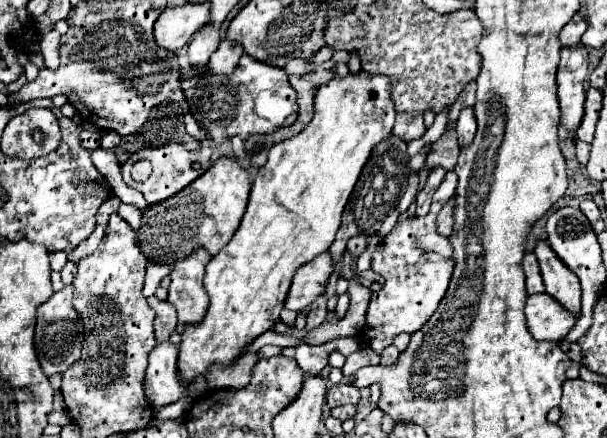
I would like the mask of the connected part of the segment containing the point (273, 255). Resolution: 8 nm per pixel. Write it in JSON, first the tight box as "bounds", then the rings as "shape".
{"bounds":[179,71,395,383],"shape":[[[367,71],[349,73],[345,77],[335,75],[331,81],[323,83],[315,91],[313,109],[313,119],[301,133],[271,147],[269,161],[259,169],[253,181],[247,211],[239,229],[235,231],[233,239],[215,257],[211,257],[205,269],[203,285],[209,295],[209,311],[199,325],[185,329],[179,347],[179,371],[187,375],[189,383],[195,377],[205,375],[211,363],[233,363],[245,345],[249,345],[257,335],[273,329],[283,309],[283,299],[287,297],[295,269],[329,249],[361,169],[371,157],[375,145],[391,135],[395,123],[389,77],[371,75]]]}

